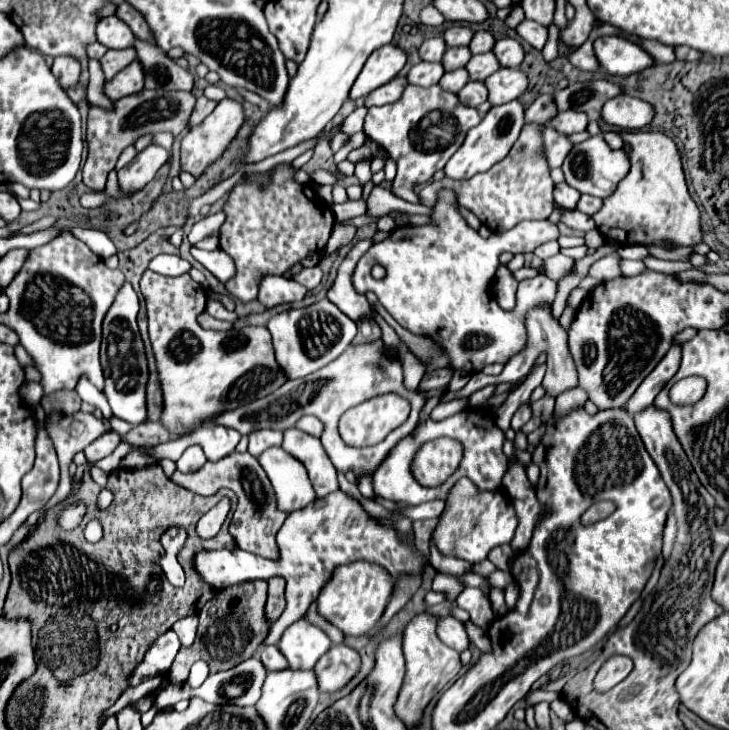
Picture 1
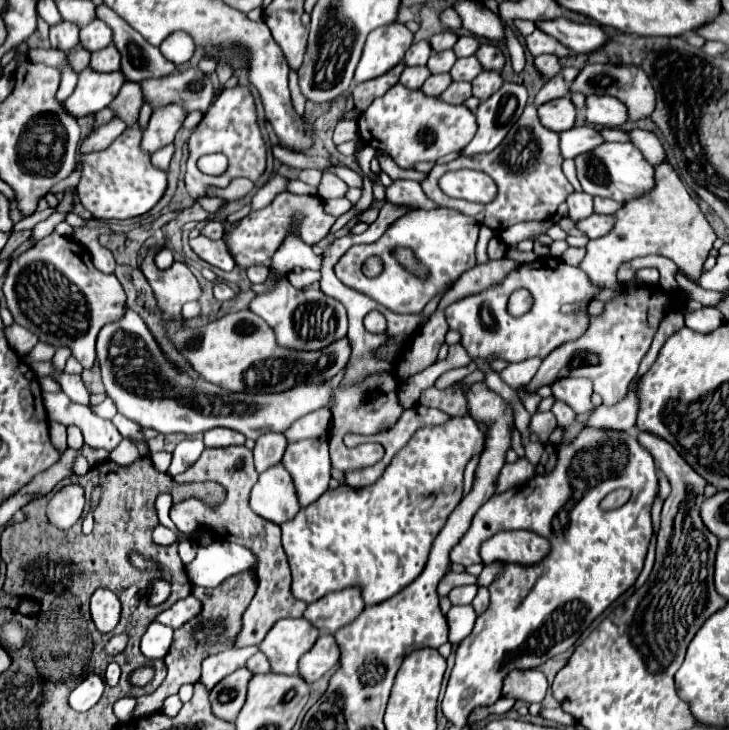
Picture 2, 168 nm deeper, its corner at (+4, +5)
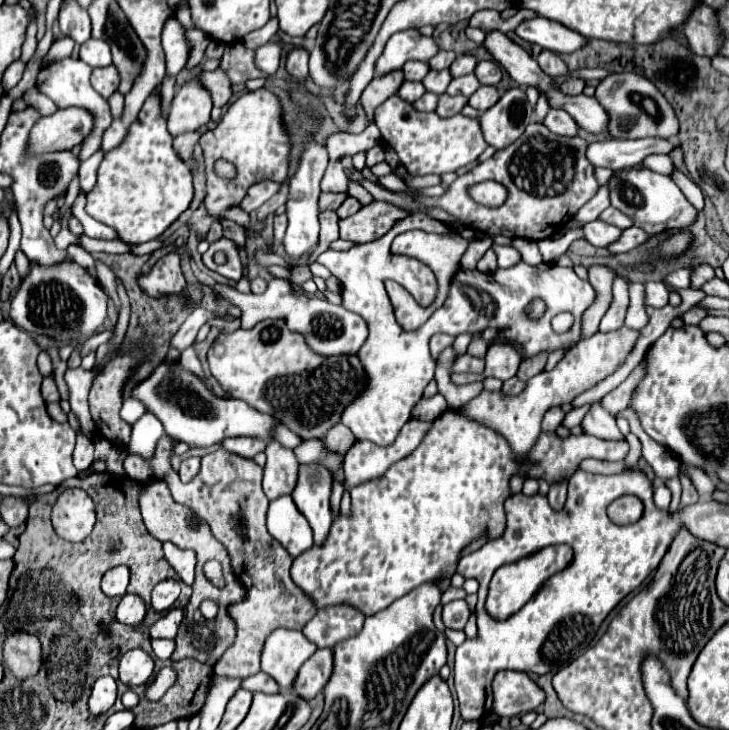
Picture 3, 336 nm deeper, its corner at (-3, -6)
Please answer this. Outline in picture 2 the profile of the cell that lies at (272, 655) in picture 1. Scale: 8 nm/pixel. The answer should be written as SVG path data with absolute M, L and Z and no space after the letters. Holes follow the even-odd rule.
M256 652L248 662L246 666L254 672L254 674L266 674L270 670L270 662L266 660L266 656L262 656L262 652Z

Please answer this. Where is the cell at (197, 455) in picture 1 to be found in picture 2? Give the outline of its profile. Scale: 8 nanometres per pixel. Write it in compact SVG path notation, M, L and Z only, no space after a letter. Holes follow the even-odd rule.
M186 438L186 440L182 440L176 446L176 450L172 452L174 458L172 458L172 464L168 468L168 474L176 476L176 474L184 472L186 468L190 468L200 458L202 450L204 450L204 444L202 444L200 438Z

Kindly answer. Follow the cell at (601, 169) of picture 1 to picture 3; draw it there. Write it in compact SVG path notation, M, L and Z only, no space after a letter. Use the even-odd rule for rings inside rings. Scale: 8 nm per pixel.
M651 169L627 171L627 173L621 173L619 179L613 179L611 205L623 211L627 217L631 217L633 223L643 231L647 231L651 237L659 233L675 233L675 231L687 229L691 223L697 221L697 209L687 201L687 197L675 185L675 181Z

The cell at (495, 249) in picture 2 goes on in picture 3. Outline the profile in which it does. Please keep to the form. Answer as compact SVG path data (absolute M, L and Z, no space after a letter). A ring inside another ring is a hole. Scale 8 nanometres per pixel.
M491 249L479 259L477 269L479 269L481 273L493 273L493 271L497 269L497 257L495 257L495 253L493 253Z

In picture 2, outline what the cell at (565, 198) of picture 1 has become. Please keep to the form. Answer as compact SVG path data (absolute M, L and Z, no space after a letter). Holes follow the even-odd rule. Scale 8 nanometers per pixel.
M572 192L568 198L566 198L566 204L570 208L570 218L574 222L590 216L594 210L592 210L592 196L590 194L584 194L584 192Z

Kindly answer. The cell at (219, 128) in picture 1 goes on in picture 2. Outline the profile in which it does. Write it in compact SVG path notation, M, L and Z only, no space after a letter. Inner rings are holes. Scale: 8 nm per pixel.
M236 86L236 88L224 90L218 96L214 106L208 108L208 112L204 114L198 128L192 132L192 136L188 140L188 150L190 150L190 156L186 160L186 176L184 176L184 180L186 180L188 194L192 198L204 196L204 188L208 184L218 186L218 188L226 188L232 178L238 178L238 176L258 178L264 172L264 168L266 168L266 148L264 148L264 140L262 140L262 134L260 134L258 124L256 124L254 98L248 92L248 88ZM214 152L220 152L220 154L224 154L228 158L226 172L220 174L220 176L202 174L198 170L198 166L196 166L198 158L204 156L204 154L214 154Z

